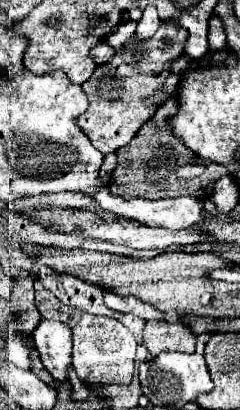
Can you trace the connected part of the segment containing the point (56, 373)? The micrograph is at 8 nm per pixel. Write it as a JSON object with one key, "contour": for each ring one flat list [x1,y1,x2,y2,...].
{"contour":[[42,320,32,334,32,342,52,378,56,382,68,382,68,368,72,366,72,342,68,326]]}

